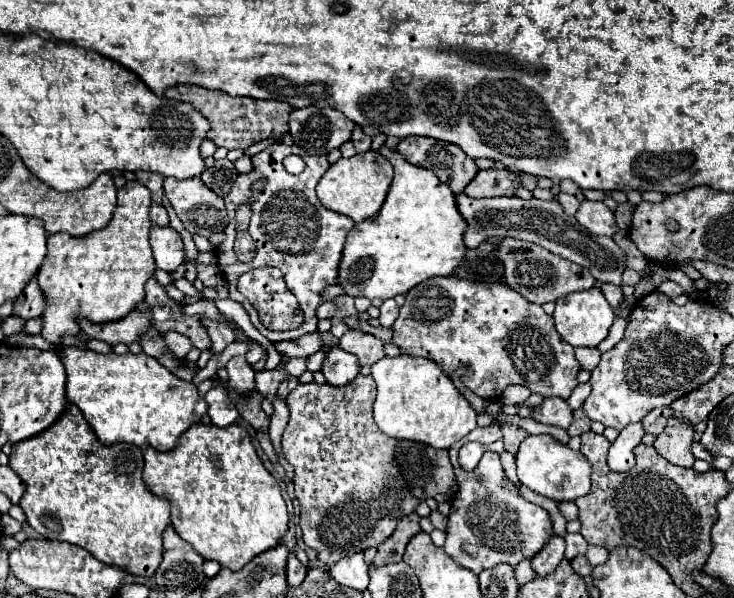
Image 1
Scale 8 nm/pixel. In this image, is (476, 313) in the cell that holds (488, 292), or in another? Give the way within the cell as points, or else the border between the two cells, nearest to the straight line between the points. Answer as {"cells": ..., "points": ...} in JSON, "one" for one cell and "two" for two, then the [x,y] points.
{"cells":"one","points":[[482,306]]}

